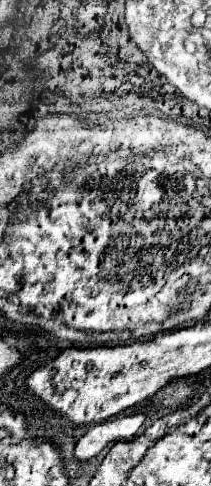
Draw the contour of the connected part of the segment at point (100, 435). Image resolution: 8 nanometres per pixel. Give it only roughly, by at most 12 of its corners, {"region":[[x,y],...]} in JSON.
{"region":[[125,415],[91,427],[75,445],[89,461],[113,441],[131,439],[145,415]]}

